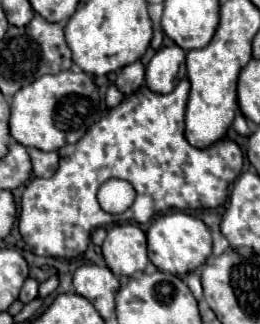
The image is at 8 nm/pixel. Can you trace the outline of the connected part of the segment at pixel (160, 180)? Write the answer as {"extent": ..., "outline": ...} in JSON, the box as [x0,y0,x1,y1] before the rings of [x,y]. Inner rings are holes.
{"extent":[19,78,243,258],"outline":[[[183,78],[173,92],[155,94],[147,86],[125,94],[123,102],[115,108],[109,108],[101,114],[99,122],[87,130],[87,134],[77,144],[67,144],[59,150],[59,168],[51,178],[33,178],[21,196],[21,216],[19,216],[19,232],[23,240],[35,248],[39,256],[55,256],[55,258],[77,258],[87,250],[89,236],[95,228],[105,224],[147,224],[157,214],[167,212],[171,208],[177,210],[197,210],[197,208],[217,208],[225,204],[229,196],[229,186],[239,176],[243,166],[243,154],[239,146],[231,140],[219,140],[207,150],[193,148],[183,134],[183,106],[189,96],[189,80]],[[109,178],[123,178],[133,184],[137,198],[129,210],[123,214],[107,214],[101,210],[97,202],[97,190]]]}

